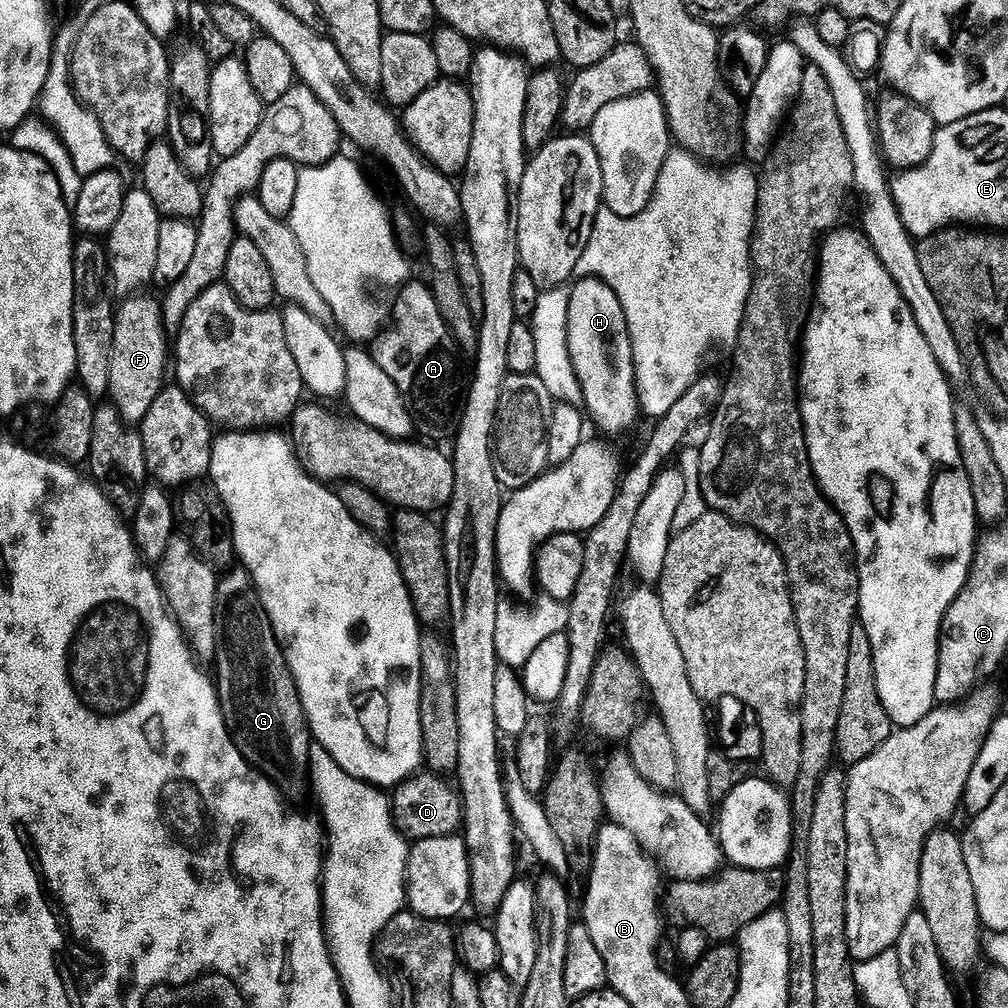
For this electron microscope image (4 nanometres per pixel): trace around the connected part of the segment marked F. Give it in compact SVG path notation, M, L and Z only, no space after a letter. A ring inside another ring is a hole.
M142 298L140 300L128 300L117 307L114 346L111 350L110 386L108 387L109 399L116 405L125 421L136 426L144 420L150 412L150 407L157 400L166 386L164 378L166 368L170 366L170 338L166 336L164 328L166 314L163 305L158 299Z

